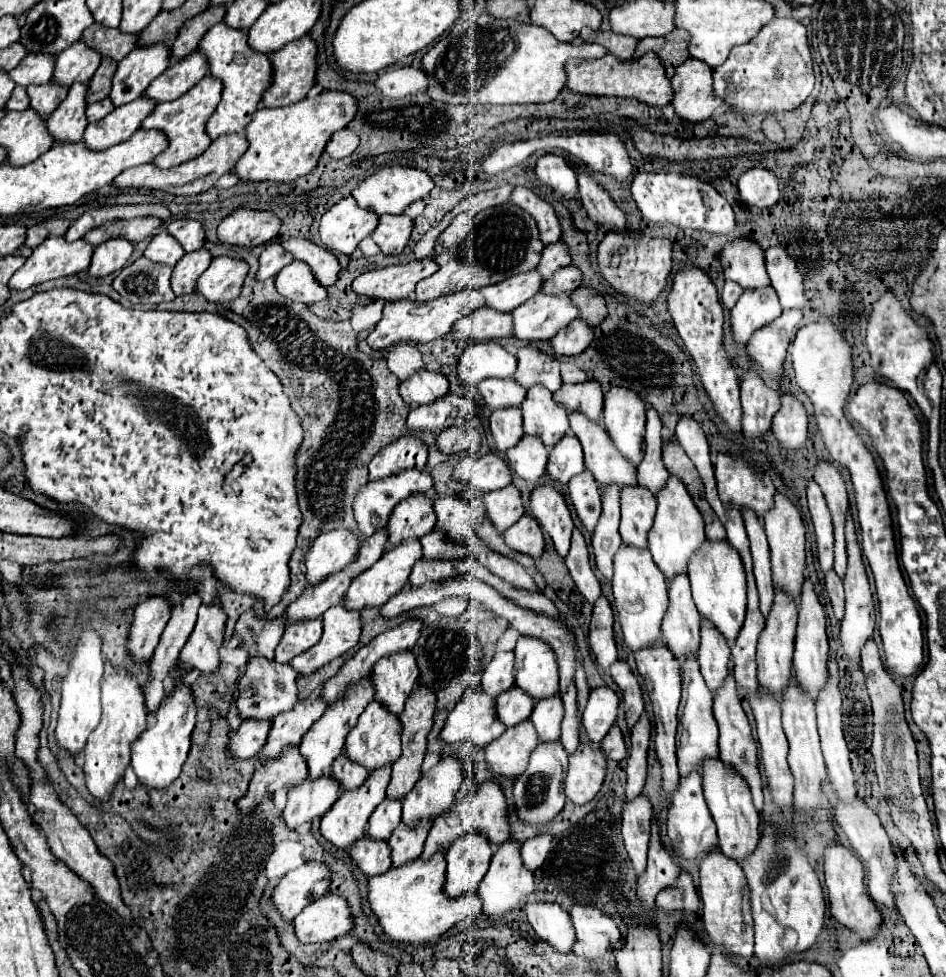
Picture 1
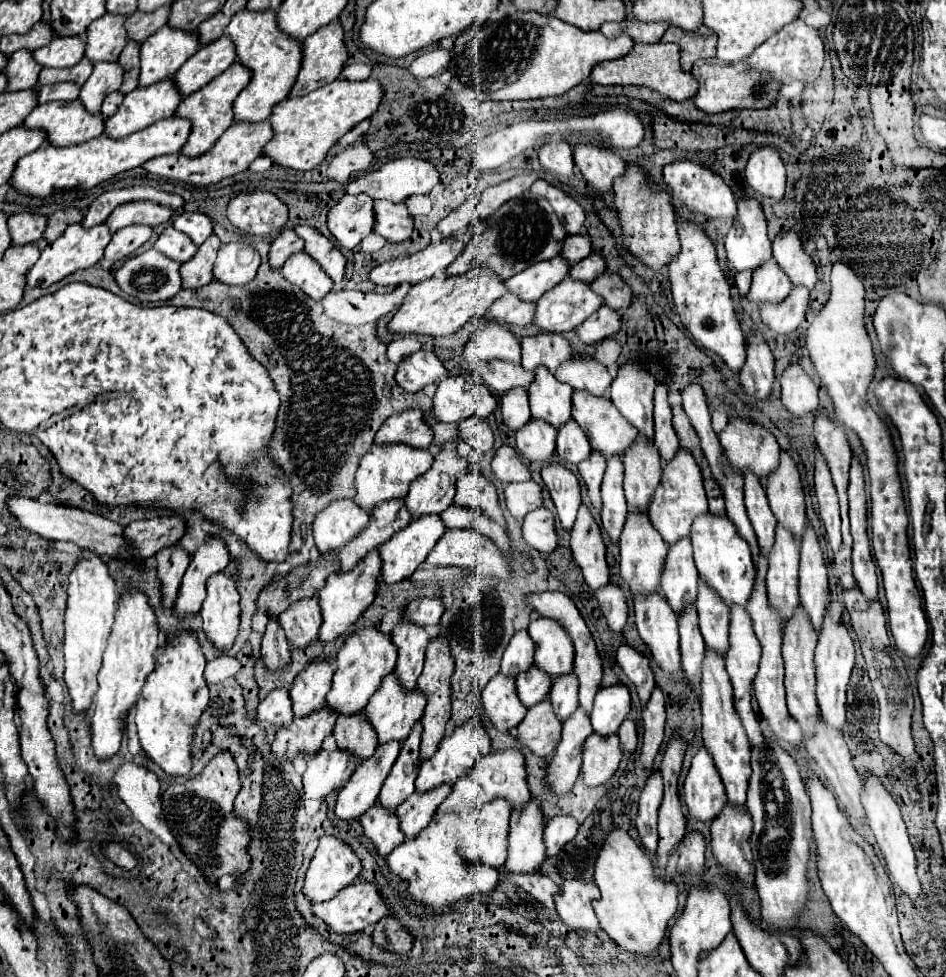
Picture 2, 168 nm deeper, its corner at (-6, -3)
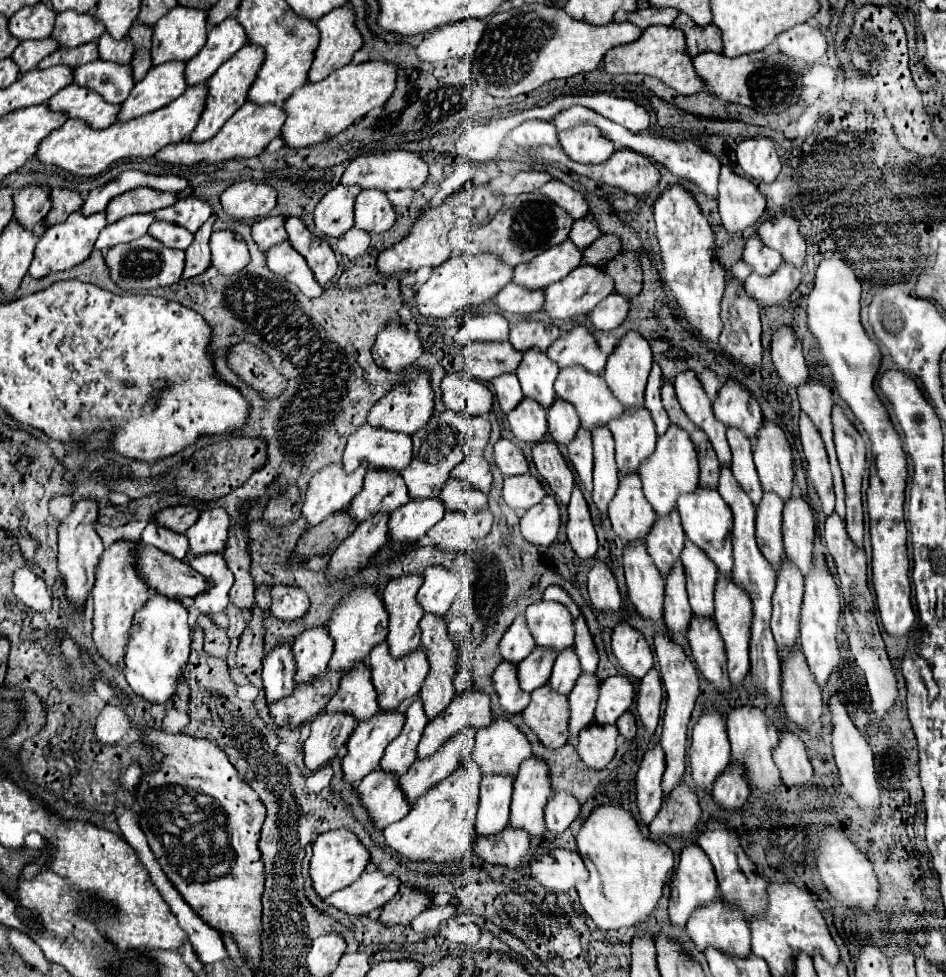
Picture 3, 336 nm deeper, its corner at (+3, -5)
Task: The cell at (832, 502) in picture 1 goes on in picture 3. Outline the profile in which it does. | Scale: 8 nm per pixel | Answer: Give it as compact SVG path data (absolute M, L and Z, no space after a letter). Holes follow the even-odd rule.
M808 380L806 388L798 388L798 400L800 400L802 412L814 422L814 426L818 428L818 432L824 440L832 476L834 476L836 512L840 518L844 518L844 484L842 484L842 474L840 474L840 466L836 460L834 442L832 442L832 406L834 406L834 402L832 402L830 390L818 380Z

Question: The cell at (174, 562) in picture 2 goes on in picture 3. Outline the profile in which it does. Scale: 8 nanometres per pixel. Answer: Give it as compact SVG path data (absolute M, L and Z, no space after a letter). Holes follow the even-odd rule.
M150 522L144 532L142 532L142 542L148 542L152 546L156 546L158 550L174 556L174 558L184 558L188 552L188 540L182 534L174 534L162 526L158 526L156 522Z

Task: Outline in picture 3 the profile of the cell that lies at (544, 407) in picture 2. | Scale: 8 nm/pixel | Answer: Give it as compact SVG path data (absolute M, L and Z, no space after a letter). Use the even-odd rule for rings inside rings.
M534 350L526 352L516 376L526 398L536 400L542 408L550 408L554 404L554 380L558 376L558 366L548 360L546 354Z

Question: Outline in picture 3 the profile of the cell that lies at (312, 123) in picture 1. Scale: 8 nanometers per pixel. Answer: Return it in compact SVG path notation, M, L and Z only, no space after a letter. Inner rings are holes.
M384 60L380 62L364 62L364 64L348 64L340 70L334 70L330 76L316 84L304 84L298 88L286 102L286 122L282 126L282 140L288 148L300 150L320 142L330 140L340 134L364 114L374 108L380 108L390 94L394 92L394 72L396 68Z

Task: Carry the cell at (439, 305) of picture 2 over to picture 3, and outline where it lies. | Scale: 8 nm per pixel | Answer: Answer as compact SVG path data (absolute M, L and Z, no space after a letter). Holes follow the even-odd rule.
M462 254L462 256L452 256L446 260L446 264L438 266L432 276L418 286L416 290L416 310L418 314L426 318L450 318L460 310L466 310L468 306L478 306L490 298L494 298L508 282L512 276L512 268L506 268L502 260L490 254Z

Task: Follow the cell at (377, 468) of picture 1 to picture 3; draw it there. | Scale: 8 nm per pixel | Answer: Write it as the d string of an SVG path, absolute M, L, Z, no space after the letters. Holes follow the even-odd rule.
M408 368L404 372L404 382L394 386L394 390L390 390L382 400L378 400L378 404L374 404L374 408L368 414L368 424L372 428L384 428L390 432L402 432L402 434L412 436L418 430L422 430L426 422L430 420L430 416L434 414L432 398L434 396L428 382L428 374L418 372L416 368Z

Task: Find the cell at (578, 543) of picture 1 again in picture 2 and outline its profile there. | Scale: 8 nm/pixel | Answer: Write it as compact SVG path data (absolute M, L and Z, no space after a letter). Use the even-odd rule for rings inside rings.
M585 504L577 512L577 520L571 528L571 550L591 590L609 582L609 568L605 560L605 542L599 524L591 516Z

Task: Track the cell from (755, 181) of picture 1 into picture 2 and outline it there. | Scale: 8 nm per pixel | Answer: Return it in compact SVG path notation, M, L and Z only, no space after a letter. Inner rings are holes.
M775 146L755 148L747 162L747 184L759 194L781 200L785 194L785 166Z

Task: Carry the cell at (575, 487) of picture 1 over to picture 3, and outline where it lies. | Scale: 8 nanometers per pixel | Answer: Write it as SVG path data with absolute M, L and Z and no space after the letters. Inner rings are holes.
M578 430L578 436L574 438L574 444L568 448L568 458L580 476L580 482L584 490L590 494L592 492L592 438L588 432Z

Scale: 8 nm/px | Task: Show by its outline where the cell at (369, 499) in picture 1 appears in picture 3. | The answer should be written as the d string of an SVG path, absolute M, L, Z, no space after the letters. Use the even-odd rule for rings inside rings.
M364 424L354 432L344 450L344 470L352 474L362 462L368 470L402 472L412 460L412 440L398 432L382 432Z

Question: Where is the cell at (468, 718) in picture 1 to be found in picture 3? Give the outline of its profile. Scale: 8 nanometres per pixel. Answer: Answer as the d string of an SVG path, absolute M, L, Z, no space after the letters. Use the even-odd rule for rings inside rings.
M500 664L494 670L492 686L494 686L494 692L498 694L498 704L506 716L520 714L530 702L530 694L518 688L516 668L510 668L510 664Z

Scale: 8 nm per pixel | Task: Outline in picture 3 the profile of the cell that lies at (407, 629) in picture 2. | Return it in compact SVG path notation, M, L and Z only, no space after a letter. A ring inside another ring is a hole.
M402 576L390 580L384 588L384 606L390 616L388 648L392 658L404 658L420 646L422 608L416 602L416 592L422 586L422 576Z

